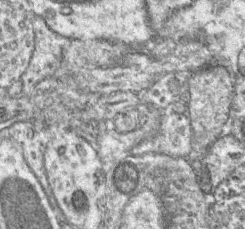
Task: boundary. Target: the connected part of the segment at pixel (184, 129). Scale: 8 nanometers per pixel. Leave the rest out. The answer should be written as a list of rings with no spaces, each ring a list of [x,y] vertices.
[[[163,111],[158,134],[134,146],[131,154],[140,156],[148,153],[162,153],[188,158],[192,150],[193,132],[188,115]]]

